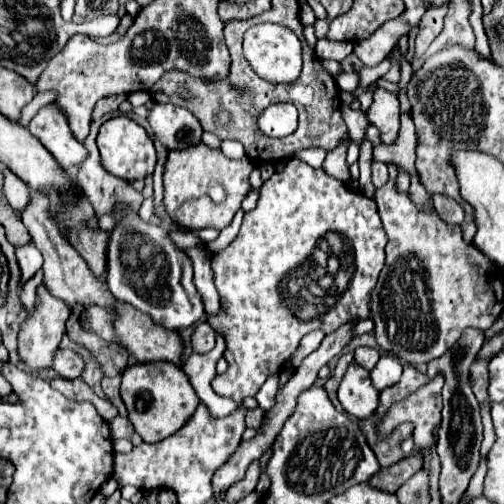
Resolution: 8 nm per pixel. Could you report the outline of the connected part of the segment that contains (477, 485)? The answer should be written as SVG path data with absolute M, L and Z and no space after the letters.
M481 457L479 467L477 467L477 471L475 471L475 475L473 475L471 483L469 483L469 489L465 491L465 497L467 499L477 497L477 495L483 493L483 477L485 477L485 471L487 471L487 457Z

